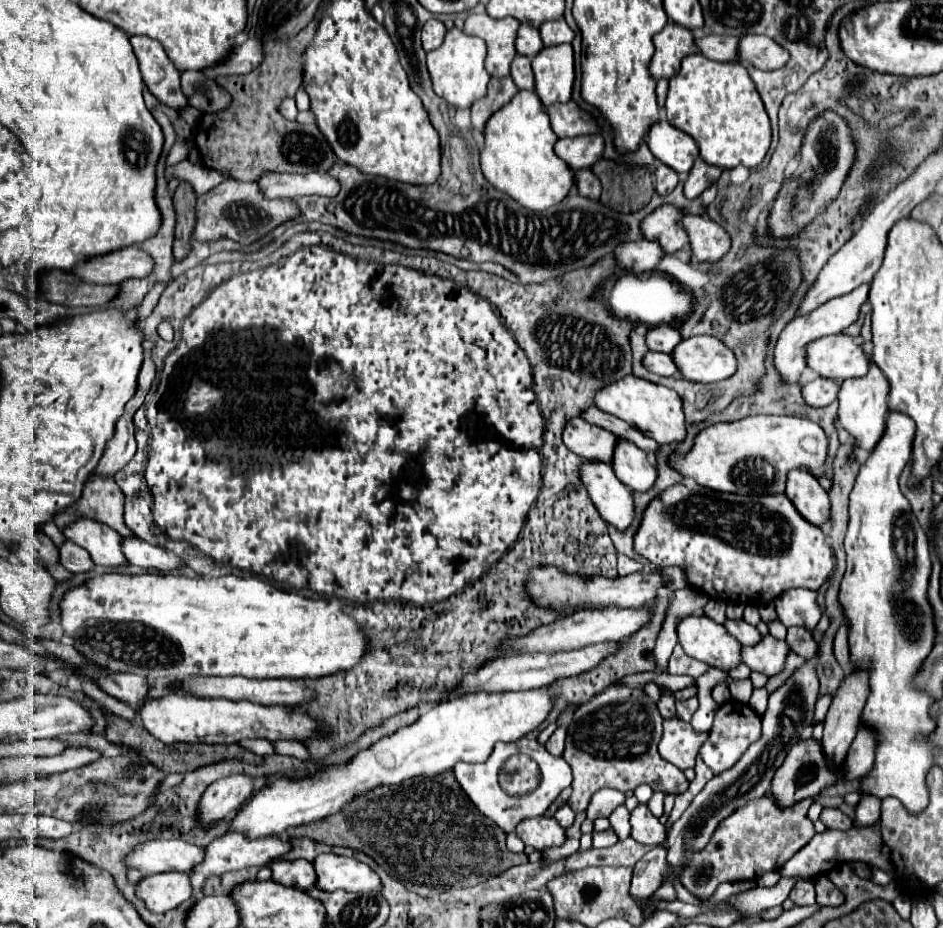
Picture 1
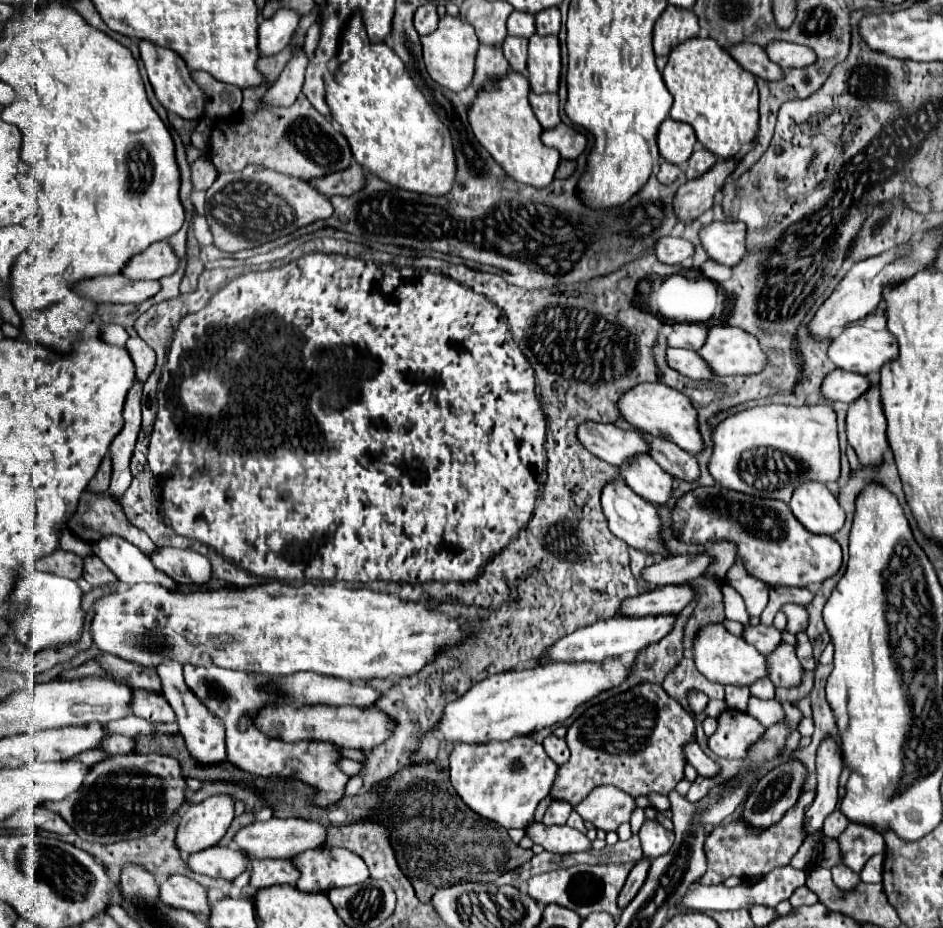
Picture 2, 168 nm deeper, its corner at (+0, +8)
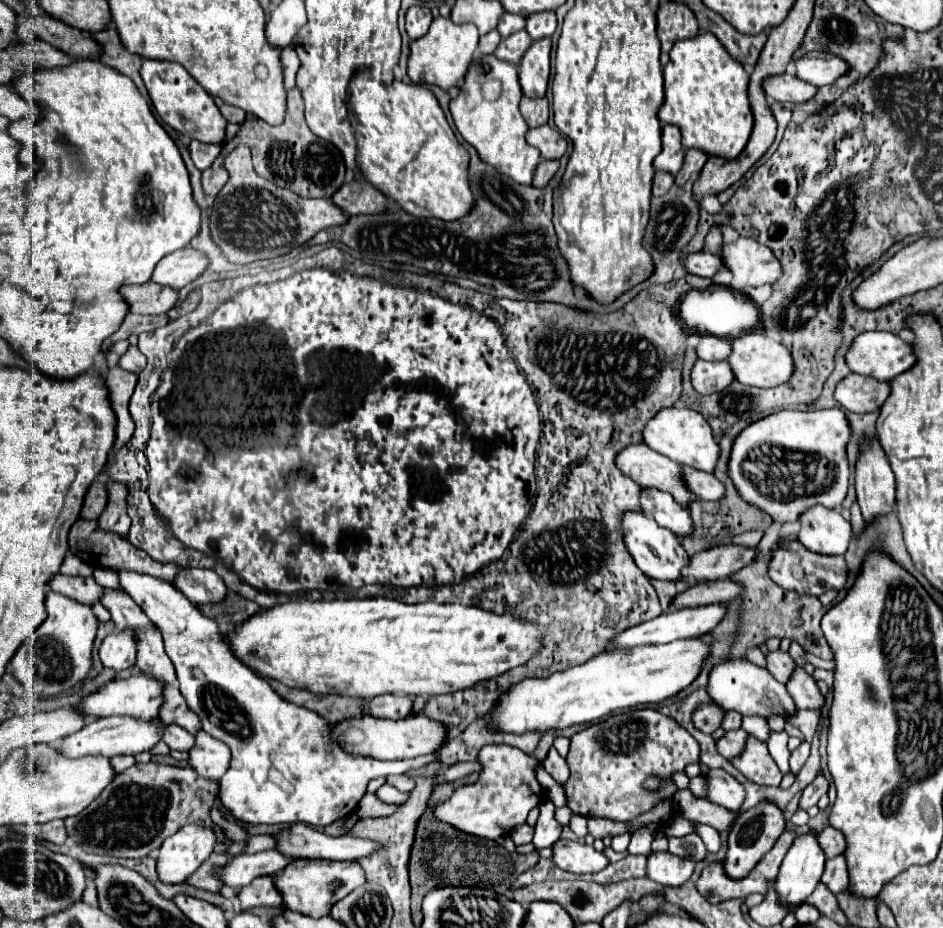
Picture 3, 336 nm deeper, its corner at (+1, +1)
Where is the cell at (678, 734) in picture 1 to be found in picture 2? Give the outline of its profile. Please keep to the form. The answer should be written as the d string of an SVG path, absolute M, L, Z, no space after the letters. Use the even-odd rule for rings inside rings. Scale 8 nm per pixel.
M689 741L689 745L685 745L685 759L697 769L699 775L705 775L705 777L713 777L719 773L719 765L709 759L697 745L697 741Z

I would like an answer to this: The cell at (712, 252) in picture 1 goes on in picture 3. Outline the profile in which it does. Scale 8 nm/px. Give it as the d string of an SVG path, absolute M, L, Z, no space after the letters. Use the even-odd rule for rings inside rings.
M738 238L732 244L724 244L720 256L734 274L734 290L774 284L782 272L780 260L776 260L774 252L754 238Z

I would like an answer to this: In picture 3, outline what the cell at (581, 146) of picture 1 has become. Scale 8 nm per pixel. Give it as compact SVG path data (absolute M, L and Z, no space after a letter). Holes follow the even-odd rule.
M548 124L530 128L526 134L526 142L530 146L538 148L542 158L546 158L546 160L558 160L566 152L566 140L562 138L562 134L558 130L550 128Z

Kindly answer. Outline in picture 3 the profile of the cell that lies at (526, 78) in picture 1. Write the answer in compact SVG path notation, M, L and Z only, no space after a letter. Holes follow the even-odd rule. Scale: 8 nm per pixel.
M520 30L520 32L516 32L516 34L508 36L508 38L502 38L500 48L496 48L494 54L500 56L502 60L512 62L514 66L518 66L522 56L524 56L524 52L530 48L530 44L532 44L532 38L528 36L528 32Z

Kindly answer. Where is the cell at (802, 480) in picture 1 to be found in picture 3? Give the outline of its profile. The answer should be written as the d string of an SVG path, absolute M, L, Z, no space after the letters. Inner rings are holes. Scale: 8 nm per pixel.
M814 506L800 516L800 524L798 538L808 550L826 556L844 556L848 550L852 528L840 512Z

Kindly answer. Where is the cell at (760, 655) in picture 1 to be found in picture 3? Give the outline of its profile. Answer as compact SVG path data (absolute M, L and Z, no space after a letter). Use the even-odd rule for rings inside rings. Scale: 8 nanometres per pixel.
M796 668L792 678L788 680L786 688L788 688L790 696L794 698L794 702L796 702L796 706L800 710L802 708L806 708L806 710L822 710L824 704L826 704L816 680L812 676L808 676L804 672L804 668Z

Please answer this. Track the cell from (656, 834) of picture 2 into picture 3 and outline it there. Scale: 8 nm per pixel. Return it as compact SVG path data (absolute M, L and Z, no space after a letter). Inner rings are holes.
M658 852L648 856L648 878L662 886L678 888L694 874L694 862L672 856L670 852Z

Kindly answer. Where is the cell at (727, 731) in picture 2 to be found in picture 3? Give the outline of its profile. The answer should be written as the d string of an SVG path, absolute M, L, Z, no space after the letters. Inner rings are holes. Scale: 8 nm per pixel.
M754 736L748 738L744 754L734 758L732 764L754 784L778 786L782 780L782 774L780 774L776 762L772 760L766 744L756 740Z

